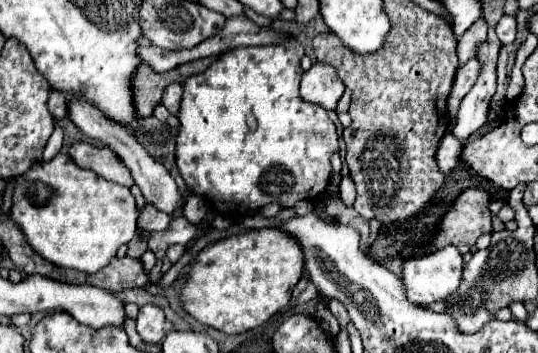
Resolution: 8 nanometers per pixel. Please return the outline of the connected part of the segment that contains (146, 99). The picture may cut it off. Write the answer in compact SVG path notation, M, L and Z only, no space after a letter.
M218 57L198 59L186 65L180 65L168 73L156 73L152 67L140 65L134 75L134 103L140 117L150 117L156 105L162 101L162 95L170 83L184 83L190 75L206 71Z

